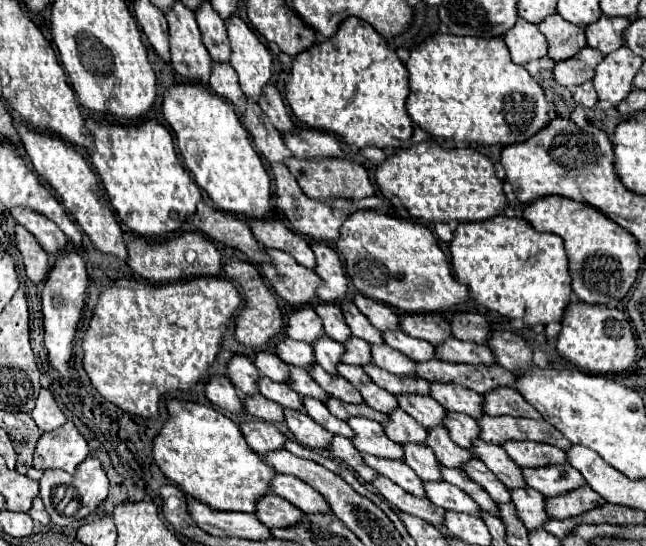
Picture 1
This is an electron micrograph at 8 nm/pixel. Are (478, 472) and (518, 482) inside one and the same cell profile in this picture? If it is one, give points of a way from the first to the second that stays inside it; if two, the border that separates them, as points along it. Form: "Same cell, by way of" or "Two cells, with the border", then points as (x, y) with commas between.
Two cells, with the border (472, 457), (484, 462), (485, 466), (488, 466), (489, 470), (507, 487)

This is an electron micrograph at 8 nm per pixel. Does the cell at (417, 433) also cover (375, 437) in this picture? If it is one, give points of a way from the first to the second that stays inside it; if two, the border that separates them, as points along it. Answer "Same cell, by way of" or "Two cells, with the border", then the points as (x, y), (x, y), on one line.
Two cells, with the border (382, 423), (382, 427), (385, 431), (385, 434), (393, 442), (396, 442), (397, 444), (401, 445)

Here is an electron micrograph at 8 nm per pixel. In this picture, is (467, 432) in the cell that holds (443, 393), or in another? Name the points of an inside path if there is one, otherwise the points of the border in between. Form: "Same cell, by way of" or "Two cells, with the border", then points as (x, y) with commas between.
Two cells, with the border (446, 410), (452, 410), (458, 413), (465, 413), (468, 414), (470, 417), (477, 419)

